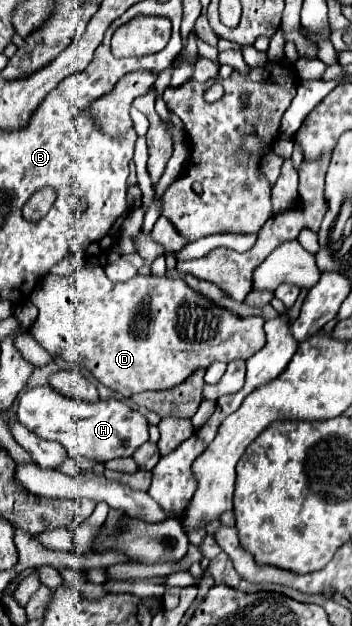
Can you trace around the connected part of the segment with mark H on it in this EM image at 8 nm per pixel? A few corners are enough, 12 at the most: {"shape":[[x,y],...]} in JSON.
{"shape":[[27,390],[19,422],[73,458],[107,462],[149,440],[121,400]]}

